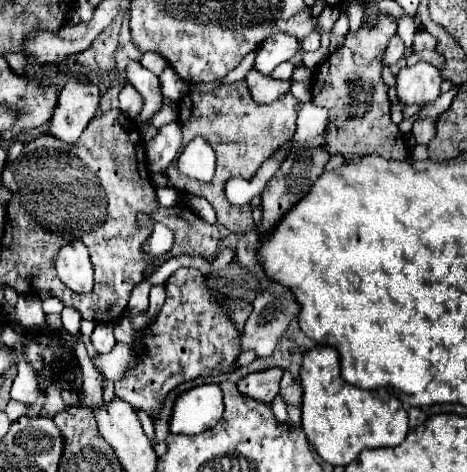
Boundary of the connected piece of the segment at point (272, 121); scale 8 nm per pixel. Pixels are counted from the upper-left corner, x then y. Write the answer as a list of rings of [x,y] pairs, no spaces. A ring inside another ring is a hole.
[[[246,81],[220,85],[214,93],[184,95],[180,101],[180,113],[178,113],[178,121],[184,131],[184,143],[190,143],[196,135],[202,135],[204,139],[208,139],[208,143],[216,151],[216,173],[210,183],[202,183],[198,179],[190,179],[182,175],[178,171],[178,161],[172,161],[166,169],[166,175],[172,179],[172,183],[178,189],[208,199],[208,203],[216,211],[218,221],[224,227],[228,227],[232,233],[248,231],[254,225],[252,209],[250,205],[244,205],[244,207],[230,205],[228,199],[224,197],[224,183],[230,177],[252,179],[254,173],[260,169],[260,165],[270,157],[270,153],[292,139],[296,131],[296,103],[298,101],[290,93],[286,93],[270,105],[256,105],[252,101],[250,89],[246,87]],[[288,109],[290,109],[290,117],[288,117]]]

